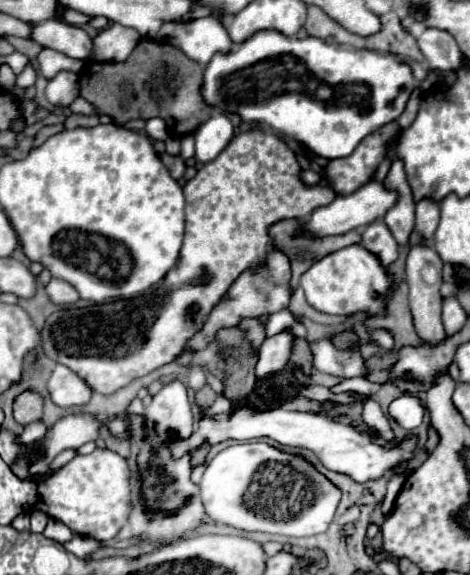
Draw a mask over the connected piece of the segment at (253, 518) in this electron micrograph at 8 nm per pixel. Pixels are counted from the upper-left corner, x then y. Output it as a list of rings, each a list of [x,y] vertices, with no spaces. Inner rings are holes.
[[[243,442],[219,452],[199,482],[205,514],[217,522],[249,532],[313,536],[329,528],[341,492],[299,456],[285,454],[265,442]]]

